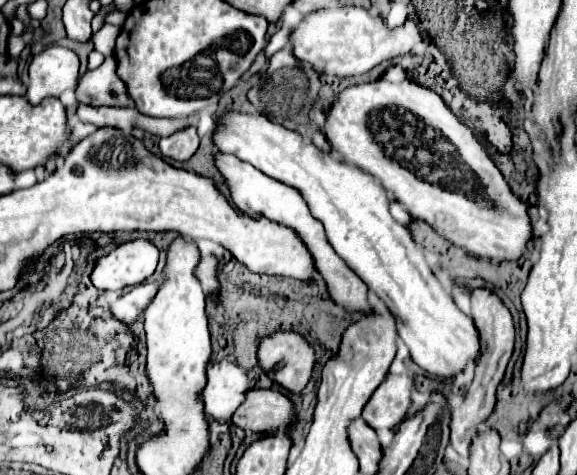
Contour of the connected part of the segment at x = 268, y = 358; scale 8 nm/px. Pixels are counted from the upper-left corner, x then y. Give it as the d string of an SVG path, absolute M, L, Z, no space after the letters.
M280 330L272 332L262 338L258 346L258 366L262 368L264 374L282 388L286 388L292 394L302 394L306 384L312 378L312 368L316 362L316 350L310 346L310 342L296 330Z

